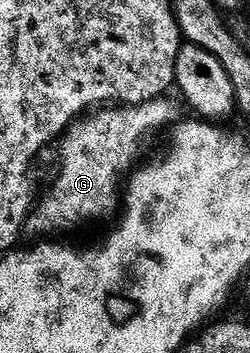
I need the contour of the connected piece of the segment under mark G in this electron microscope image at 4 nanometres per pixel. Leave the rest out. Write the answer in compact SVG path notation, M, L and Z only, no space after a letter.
M160 98L144 104L126 106L103 106L76 120L63 133L57 144L57 148L60 148L59 177L55 180L55 189L44 200L42 197L36 203L31 215L27 217L26 231L39 236L35 238L51 238L54 237L51 236L54 232L67 232L78 224L87 224L90 220L103 220L114 208L116 211L121 204L121 181L136 167L135 159L139 156L139 147L142 146L143 139L161 131L162 128L170 129L180 119L178 106L167 99Z

